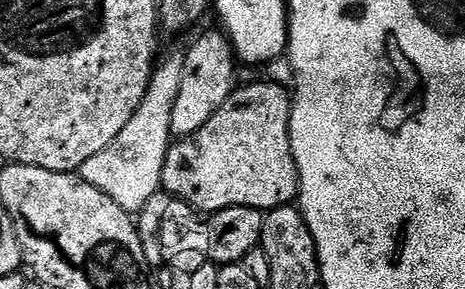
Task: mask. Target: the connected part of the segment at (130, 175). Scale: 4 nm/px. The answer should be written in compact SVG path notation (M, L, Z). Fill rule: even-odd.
M183 51L174 52L161 65L157 65L148 84L146 98L122 133L106 150L94 154L78 169L84 181L102 190L129 214L139 213L150 197L161 189L162 166L165 165L166 154L172 144L170 119L174 103L181 93L184 58Z

